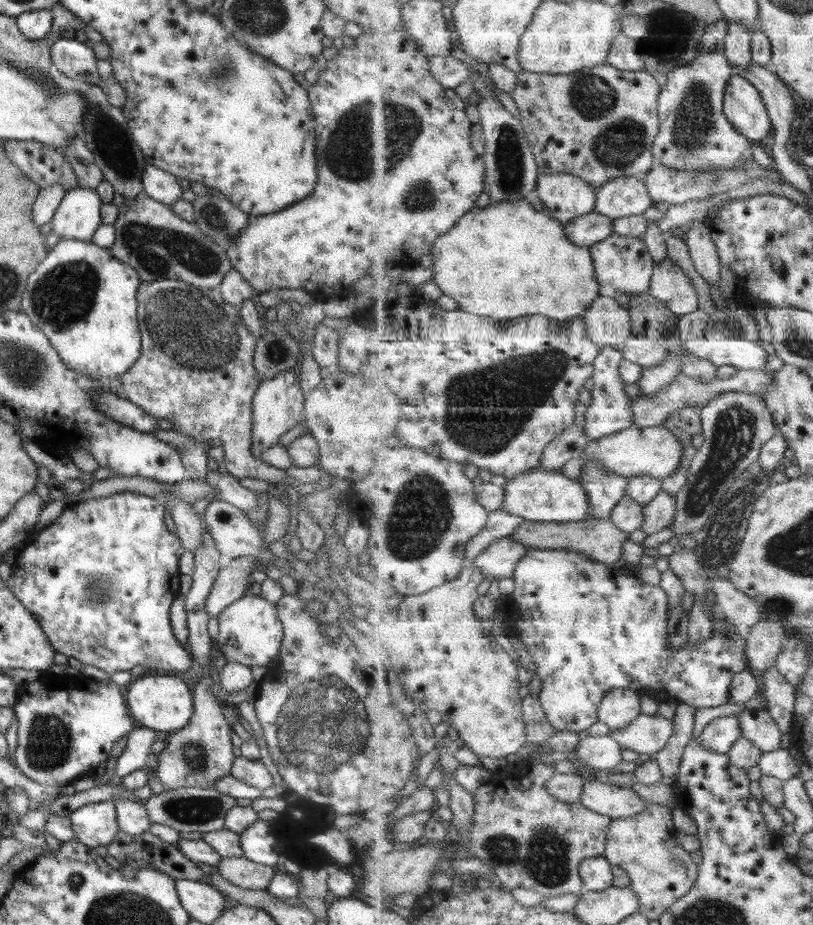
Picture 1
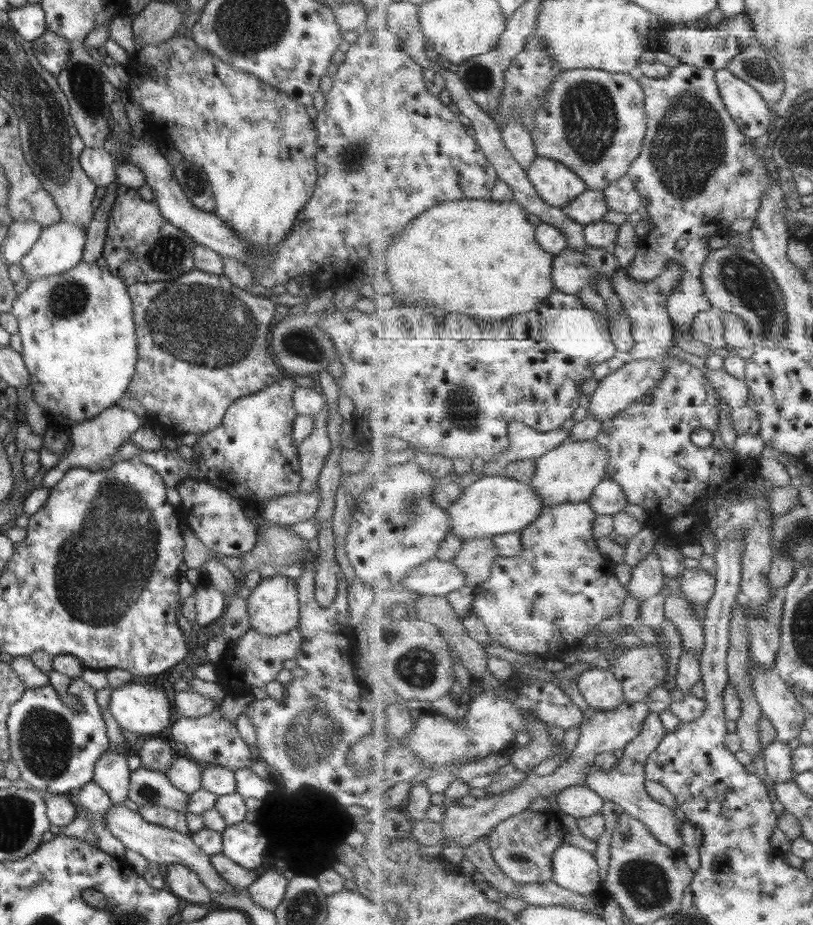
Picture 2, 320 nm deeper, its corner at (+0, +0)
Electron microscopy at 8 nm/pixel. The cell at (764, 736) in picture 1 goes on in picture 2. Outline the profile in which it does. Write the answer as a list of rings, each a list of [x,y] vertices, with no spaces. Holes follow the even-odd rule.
[[[778,738],[764,749],[763,757],[769,777],[775,784],[785,783],[795,776],[793,748],[788,743],[781,742]]]

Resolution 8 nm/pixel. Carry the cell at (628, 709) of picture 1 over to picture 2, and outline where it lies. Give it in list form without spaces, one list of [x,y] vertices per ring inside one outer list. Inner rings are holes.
[[[585,667],[576,686],[590,706],[596,709],[617,708],[626,700],[620,678],[610,670]]]

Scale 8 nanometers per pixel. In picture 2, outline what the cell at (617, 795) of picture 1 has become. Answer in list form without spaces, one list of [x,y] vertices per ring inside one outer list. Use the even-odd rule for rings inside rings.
[[[575,785],[556,796],[558,808],[576,818],[587,818],[603,810],[604,798],[587,785]]]

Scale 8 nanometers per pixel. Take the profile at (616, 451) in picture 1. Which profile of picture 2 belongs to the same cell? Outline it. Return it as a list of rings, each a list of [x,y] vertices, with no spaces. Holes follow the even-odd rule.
[[[567,440],[536,459],[536,471],[529,483],[547,507],[581,503],[588,501],[596,486],[605,480],[609,461],[608,450],[604,450],[596,440]]]

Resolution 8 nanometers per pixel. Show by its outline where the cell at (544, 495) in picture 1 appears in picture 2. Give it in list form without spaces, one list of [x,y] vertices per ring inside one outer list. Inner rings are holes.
[[[505,474],[481,477],[464,488],[465,494],[449,507],[453,535],[463,541],[494,537],[506,533],[523,532],[541,518],[547,505],[529,482],[519,482]]]

